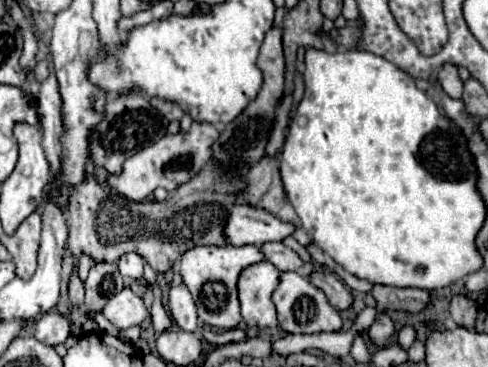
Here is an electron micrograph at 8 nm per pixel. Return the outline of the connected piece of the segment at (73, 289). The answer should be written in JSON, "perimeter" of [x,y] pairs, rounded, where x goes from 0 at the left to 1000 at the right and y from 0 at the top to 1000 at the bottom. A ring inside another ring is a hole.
{"perimeter":[[[152,744],[143,766],[143,826],[152,837],[164,837],[172,826],[172,771],[160,760],[160,744]]]}

